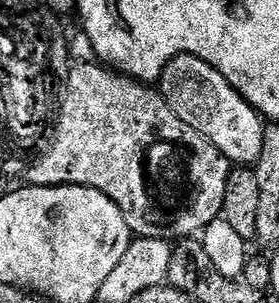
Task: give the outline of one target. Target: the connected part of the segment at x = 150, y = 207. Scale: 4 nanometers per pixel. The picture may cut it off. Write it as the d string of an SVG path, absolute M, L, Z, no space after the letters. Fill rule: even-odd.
M102 63L76 64L67 80L67 93L59 120L53 130L55 142L51 150L28 168L25 177L31 185L80 185L101 191L125 215L135 237L191 239L202 234L207 225L221 217L225 203L226 183L233 162L223 157L207 137L193 127L181 123L158 88L126 76ZM159 145L159 161L151 161L151 169L163 169L163 197L155 197L155 185L147 185L147 149Z

